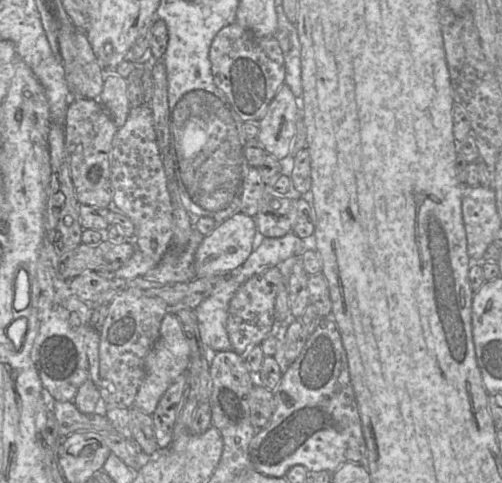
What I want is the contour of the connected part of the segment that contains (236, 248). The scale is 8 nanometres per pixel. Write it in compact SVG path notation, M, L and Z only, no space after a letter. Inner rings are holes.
M241 212L219 223L210 234L203 237L196 250L194 258L196 278L226 275L243 264L253 251L257 232L254 218Z

